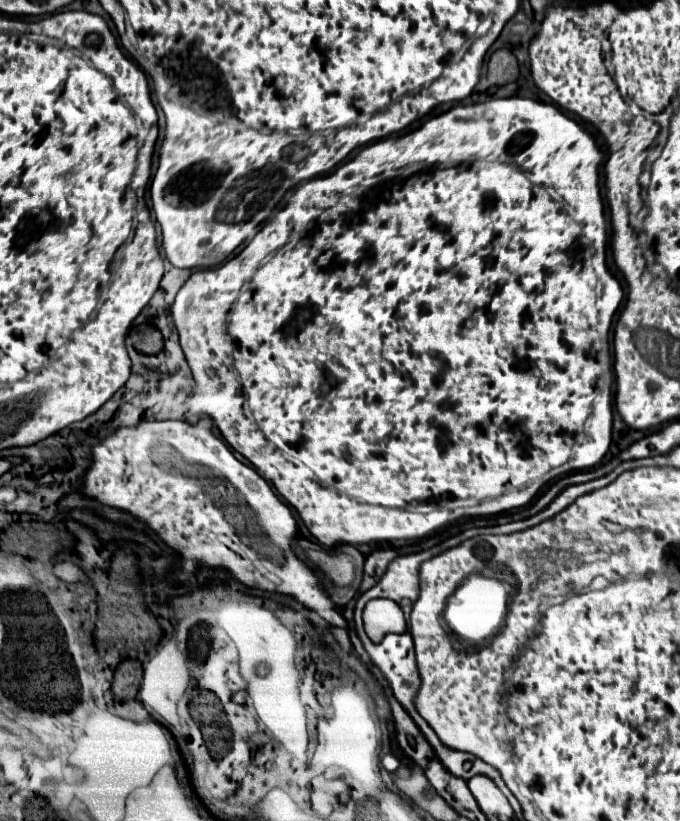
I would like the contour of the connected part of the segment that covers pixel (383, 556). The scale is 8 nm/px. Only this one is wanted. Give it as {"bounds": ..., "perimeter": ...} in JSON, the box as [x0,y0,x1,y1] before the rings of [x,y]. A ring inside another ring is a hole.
{"bounds":[358,549,398,595],"perimeter":[[[380,549],[380,551],[374,551],[372,555],[366,557],[366,565],[364,565],[364,579],[362,579],[362,585],[358,589],[358,595],[362,595],[364,591],[368,591],[370,587],[374,587],[380,577],[384,575],[388,563],[398,557],[398,549]]]}

